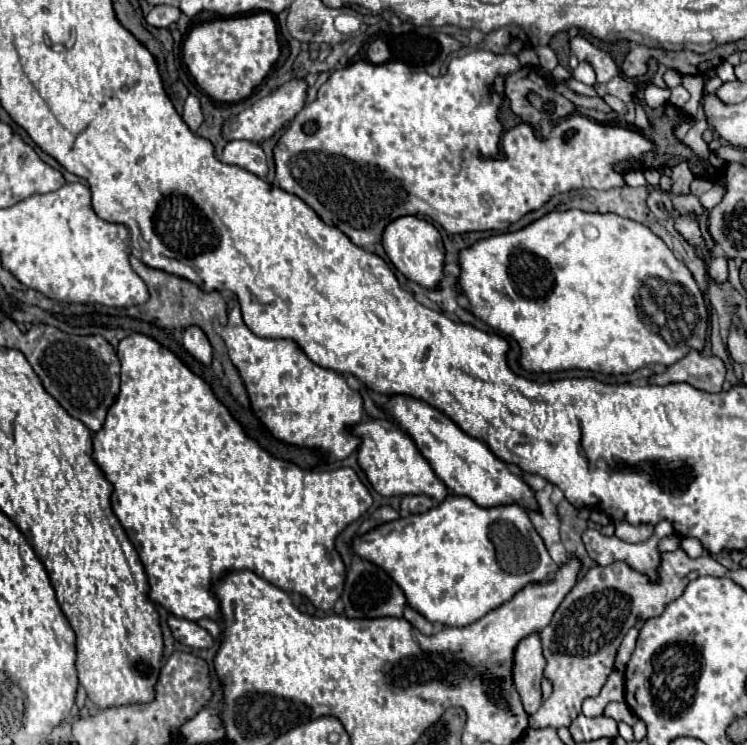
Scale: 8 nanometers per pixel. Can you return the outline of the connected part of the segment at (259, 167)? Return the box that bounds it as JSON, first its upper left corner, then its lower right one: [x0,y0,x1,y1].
[222,139,268,177]

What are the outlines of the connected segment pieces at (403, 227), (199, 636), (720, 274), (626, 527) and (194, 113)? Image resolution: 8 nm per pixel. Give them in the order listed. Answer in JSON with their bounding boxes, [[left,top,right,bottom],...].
[[382,215,444,289],[168,615,214,649],[710,257,728,281],[616,523,654,543],[182,95,202,131]]

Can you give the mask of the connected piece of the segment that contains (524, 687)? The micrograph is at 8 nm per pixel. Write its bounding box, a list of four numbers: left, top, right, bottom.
[512,633,546,713]

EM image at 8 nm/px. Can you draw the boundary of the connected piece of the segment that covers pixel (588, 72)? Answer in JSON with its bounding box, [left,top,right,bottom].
[572,61,596,85]

